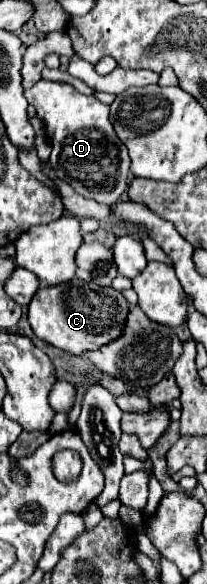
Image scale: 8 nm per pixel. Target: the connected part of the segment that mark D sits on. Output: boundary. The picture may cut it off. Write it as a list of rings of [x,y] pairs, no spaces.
[[[39,80],[33,88],[25,90],[25,98],[35,106],[37,116],[45,122],[45,130],[53,146],[49,162],[57,176],[85,198],[93,198],[109,206],[119,202],[121,194],[127,190],[129,156],[109,122],[109,106],[101,104],[95,96],[79,94],[65,82],[49,80]]]

